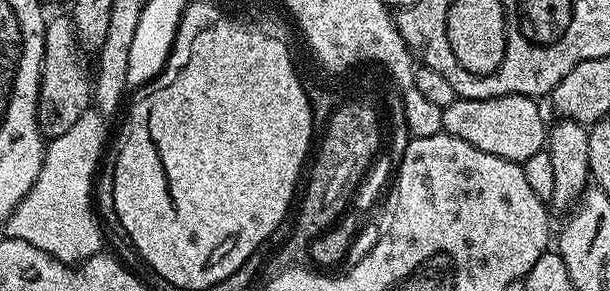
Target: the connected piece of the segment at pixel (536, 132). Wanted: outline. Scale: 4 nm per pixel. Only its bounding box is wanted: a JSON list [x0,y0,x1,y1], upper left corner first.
[442,96,548,162]

